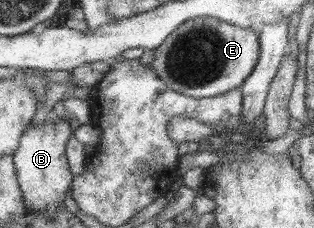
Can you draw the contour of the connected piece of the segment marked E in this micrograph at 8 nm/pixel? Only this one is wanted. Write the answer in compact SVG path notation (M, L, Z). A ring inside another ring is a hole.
M204 16L180 24L153 52L151 68L166 82L168 88L195 99L203 99L232 91L244 82L259 60L259 36L257 30L237 28L216 18Z

